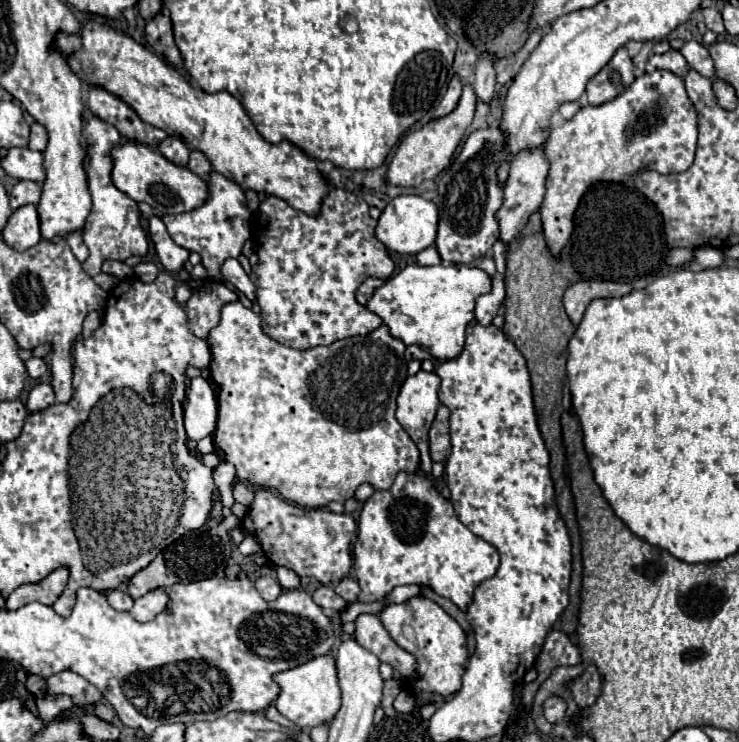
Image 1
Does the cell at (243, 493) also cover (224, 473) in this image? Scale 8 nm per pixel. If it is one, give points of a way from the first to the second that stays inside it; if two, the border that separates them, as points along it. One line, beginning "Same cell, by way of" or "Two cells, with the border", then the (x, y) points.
Two cells, with the border (235, 501), (232, 493), (232, 485), (237, 480)

